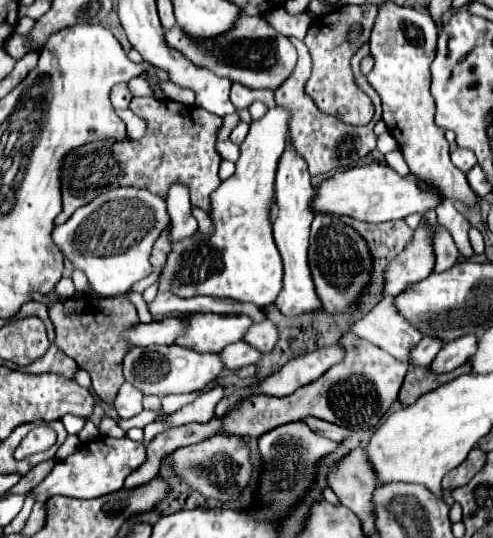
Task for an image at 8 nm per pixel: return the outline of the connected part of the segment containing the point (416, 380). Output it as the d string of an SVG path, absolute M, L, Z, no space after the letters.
M468 363L458 367L458 370L452 370L448 374L442 374L442 376L430 374L426 368L428 366L424 366L424 368L410 368L408 370L408 374L404 378L404 384L402 384L402 390L400 390L400 398L398 398L404 406L414 404L422 394L432 392L438 386L442 386L442 384L458 378L460 374L466 374L471 371L471 366Z

